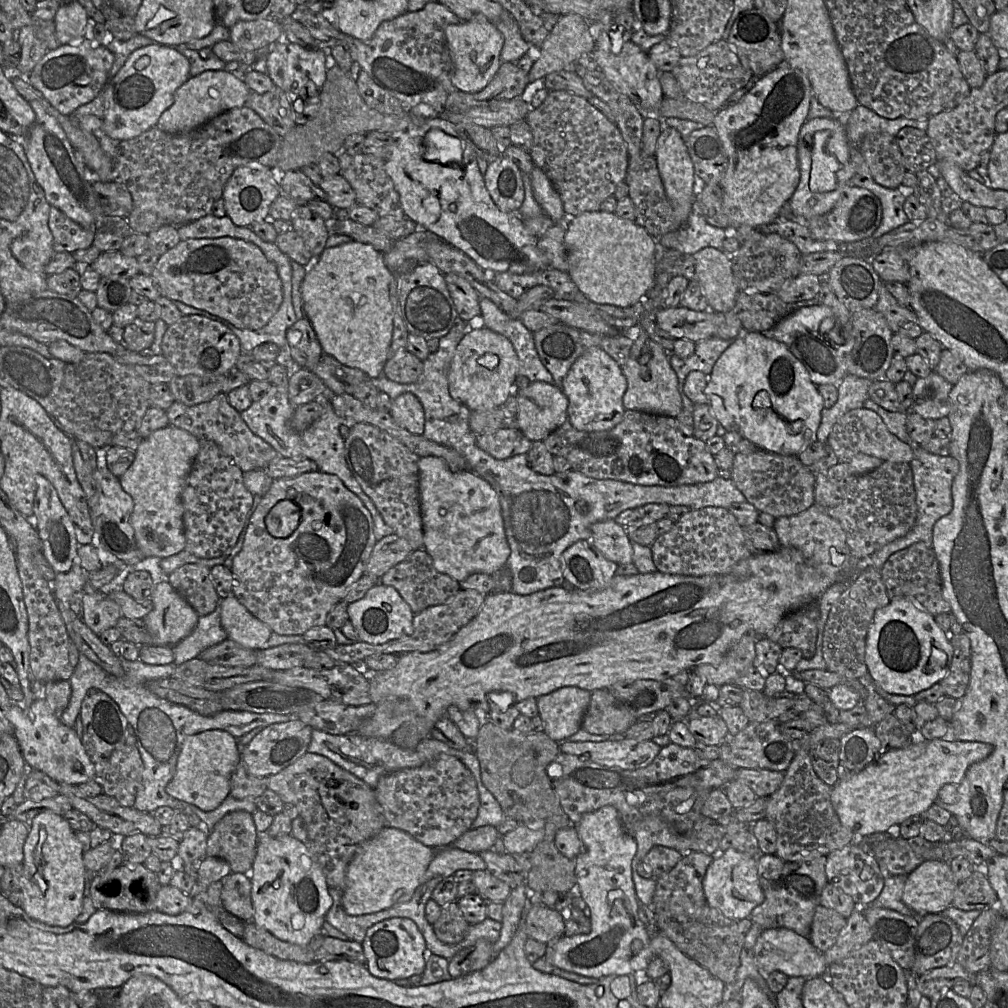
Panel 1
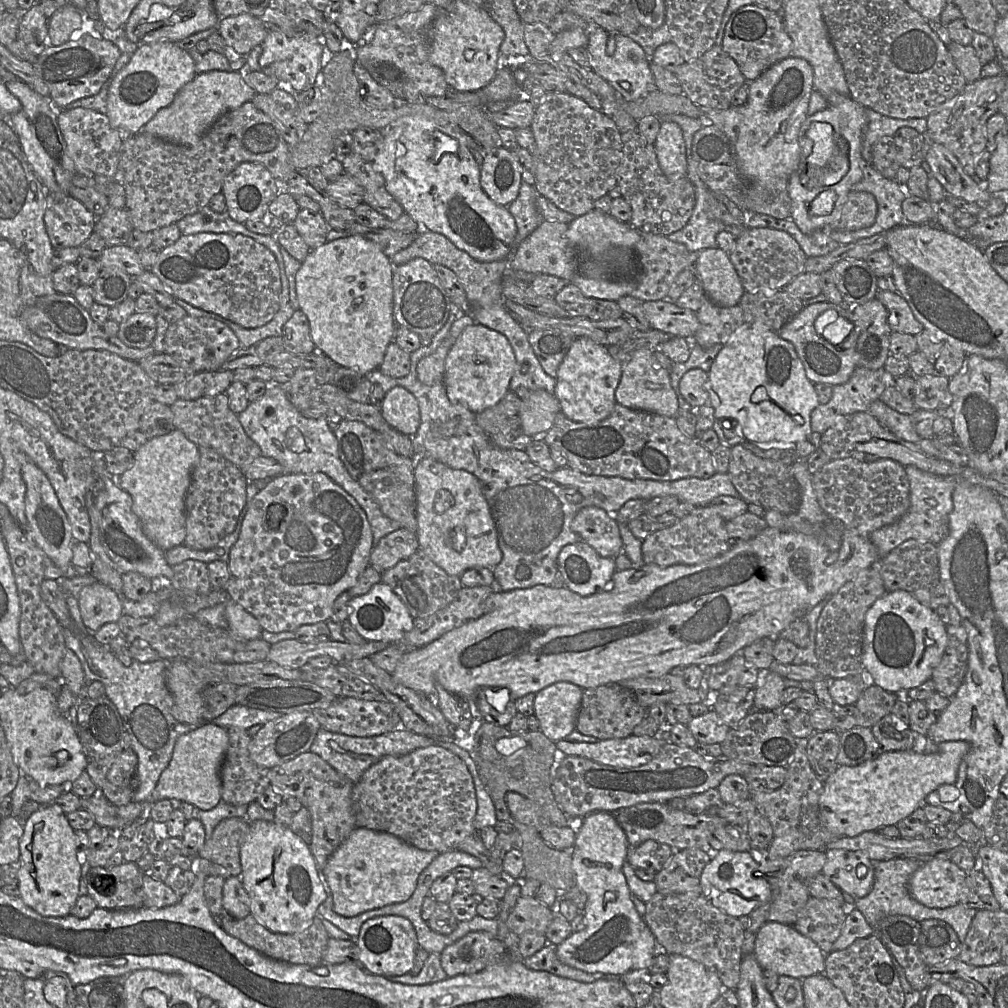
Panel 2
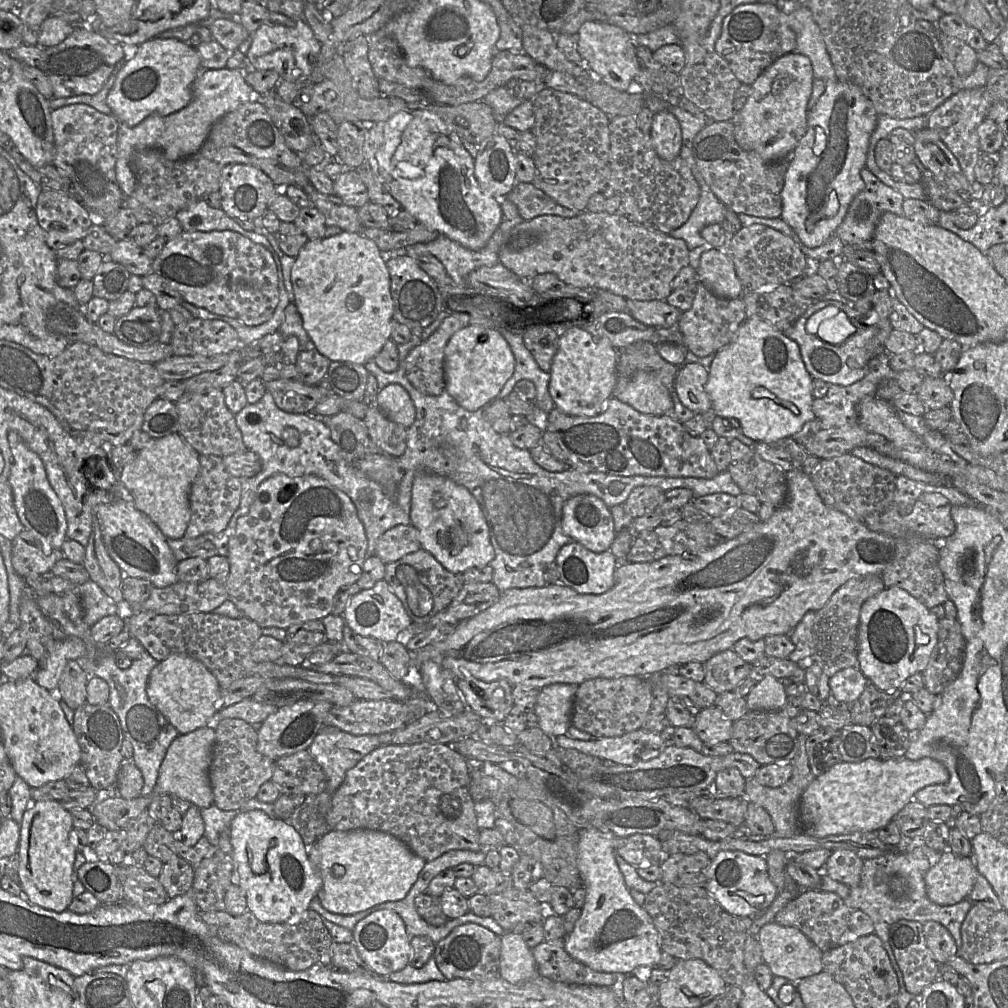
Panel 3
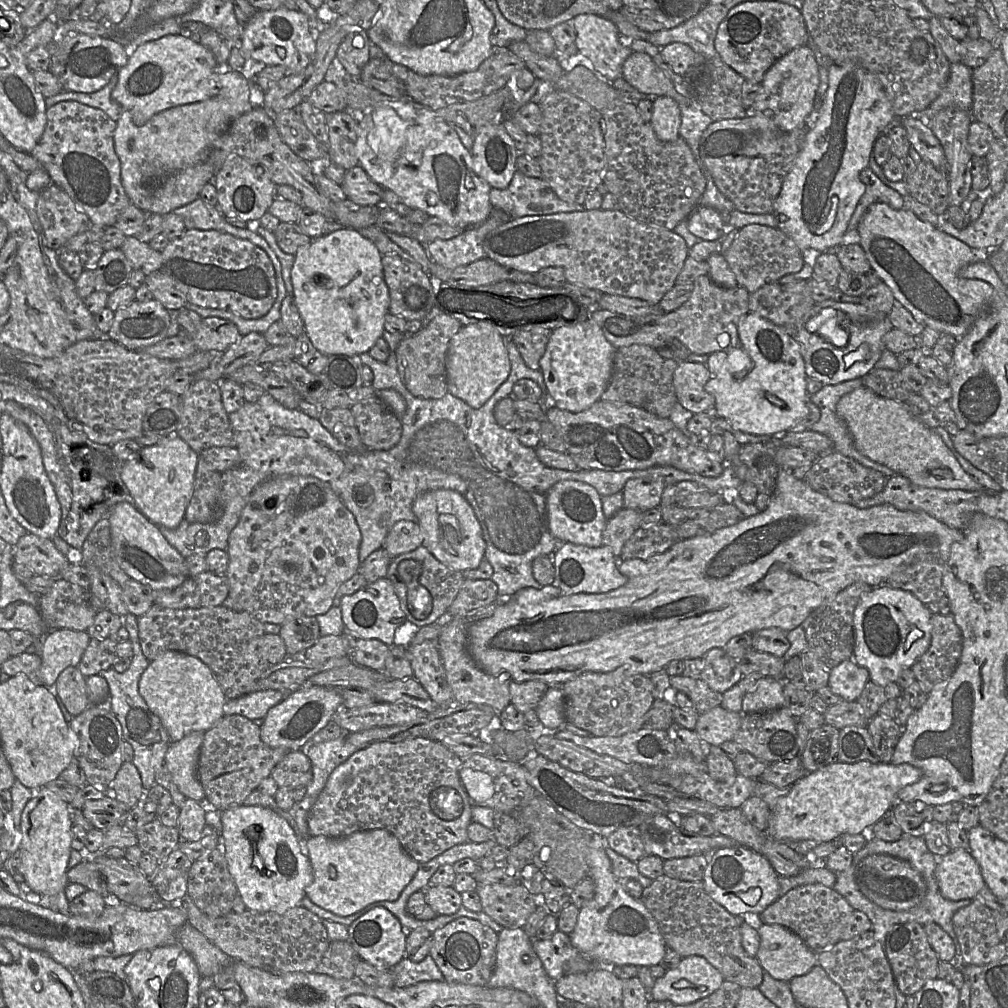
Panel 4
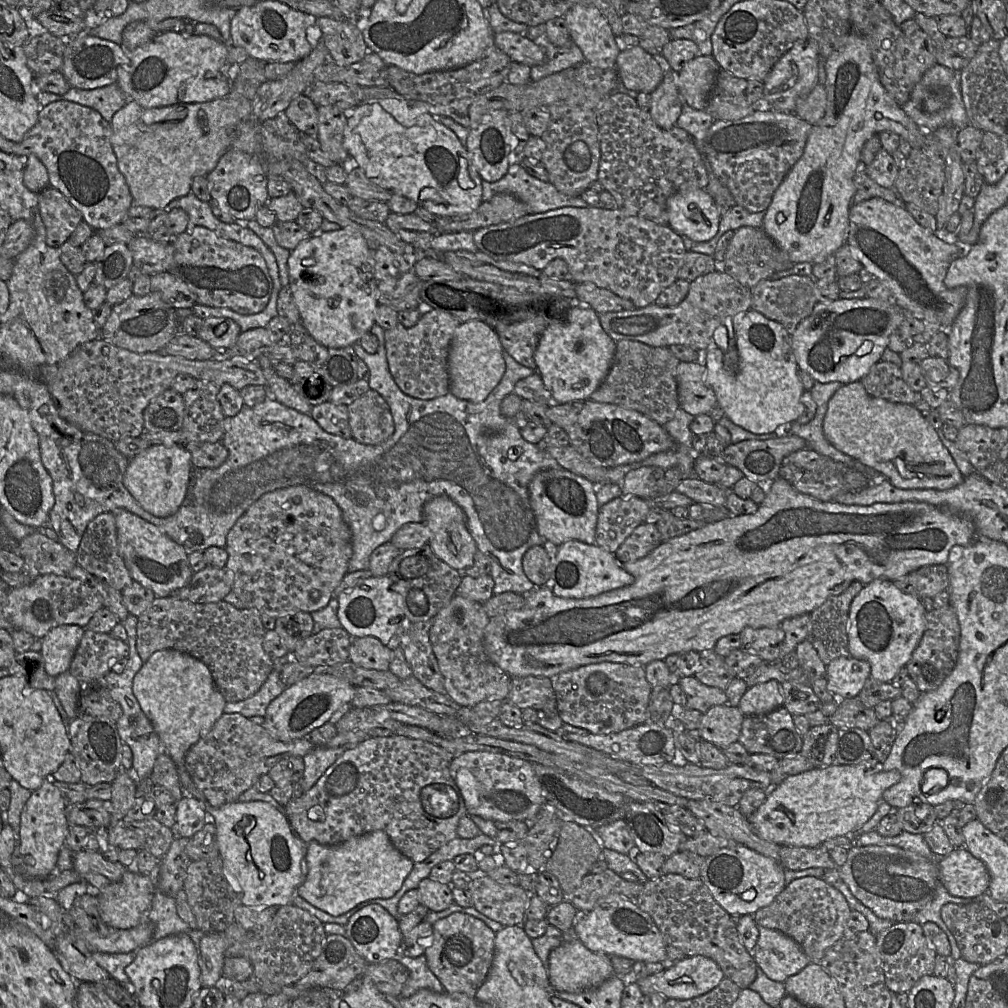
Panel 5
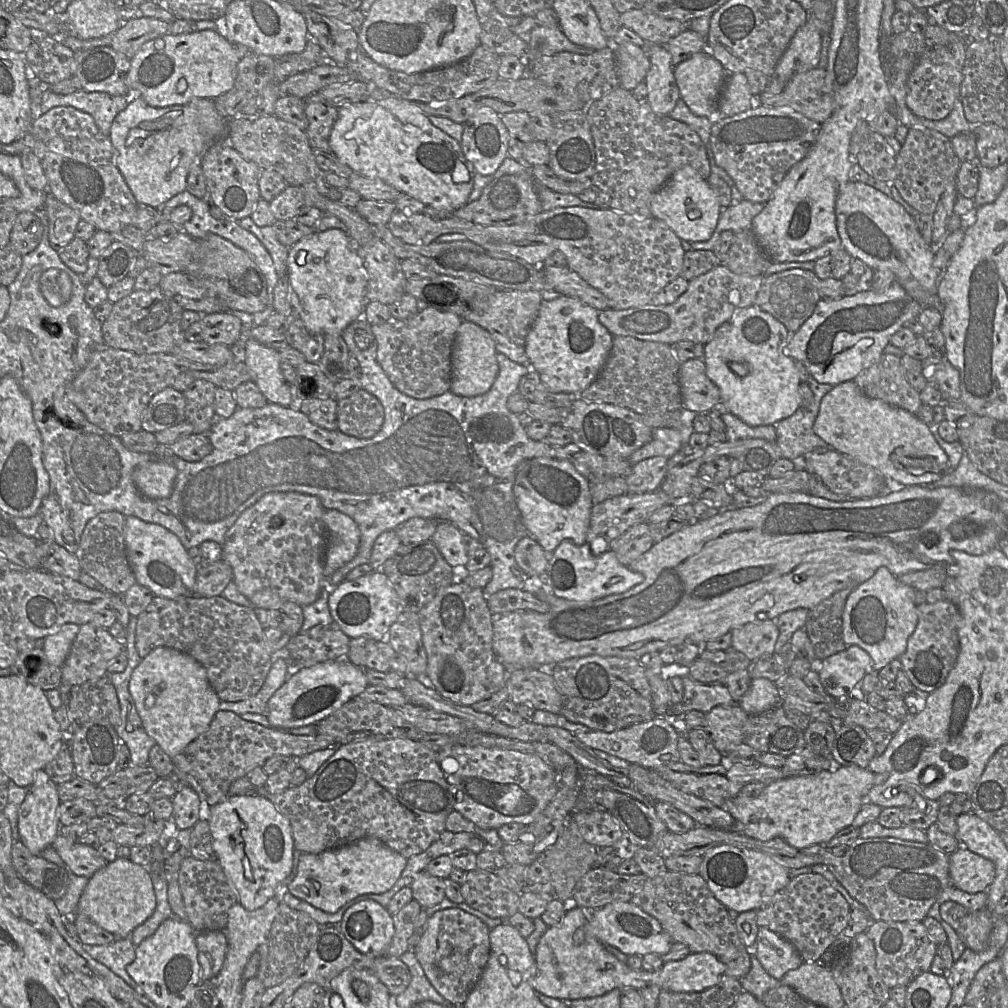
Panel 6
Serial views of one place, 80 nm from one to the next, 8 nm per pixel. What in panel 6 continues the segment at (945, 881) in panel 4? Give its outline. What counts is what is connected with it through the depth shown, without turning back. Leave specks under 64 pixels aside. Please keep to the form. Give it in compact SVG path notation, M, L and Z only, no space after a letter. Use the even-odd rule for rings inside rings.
M960 846L949 856L949 874L956 888L976 894L986 892L996 876L992 861Z

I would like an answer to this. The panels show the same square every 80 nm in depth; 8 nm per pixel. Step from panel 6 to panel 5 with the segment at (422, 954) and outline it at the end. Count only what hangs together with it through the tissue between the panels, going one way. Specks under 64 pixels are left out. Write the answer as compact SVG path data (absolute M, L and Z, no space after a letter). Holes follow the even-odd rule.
M453 912L432 927L433 937L424 952L429 969L442 983L445 992L474 997L492 964L495 932L482 920L463 912Z

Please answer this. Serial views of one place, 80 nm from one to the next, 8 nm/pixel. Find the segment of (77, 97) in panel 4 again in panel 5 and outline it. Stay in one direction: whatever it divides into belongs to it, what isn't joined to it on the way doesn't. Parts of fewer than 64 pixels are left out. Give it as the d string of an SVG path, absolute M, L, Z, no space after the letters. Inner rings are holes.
M117 82L89 90L71 87L63 95L42 92L37 96L37 99L42 108L57 101L71 101L90 107L99 112L109 123L111 123L114 114L129 100Z

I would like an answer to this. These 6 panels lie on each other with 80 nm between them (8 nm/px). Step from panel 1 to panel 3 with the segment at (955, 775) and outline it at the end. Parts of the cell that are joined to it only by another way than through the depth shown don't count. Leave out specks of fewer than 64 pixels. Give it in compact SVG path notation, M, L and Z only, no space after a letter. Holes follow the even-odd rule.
M903 756L893 759L868 758L861 762L841 761L815 777L805 789L798 807L800 822L805 833L819 838L877 831L894 820L897 813L913 800L918 790L933 784L947 783L949 778L947 768L941 762L929 757L919 760L910 760Z

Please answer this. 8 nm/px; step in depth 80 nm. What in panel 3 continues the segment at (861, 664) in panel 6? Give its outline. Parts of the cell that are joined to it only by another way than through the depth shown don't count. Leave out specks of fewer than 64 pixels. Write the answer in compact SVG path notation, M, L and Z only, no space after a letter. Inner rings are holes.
M848 667L829 679L831 694L839 701L852 704L862 694L868 683L859 667Z

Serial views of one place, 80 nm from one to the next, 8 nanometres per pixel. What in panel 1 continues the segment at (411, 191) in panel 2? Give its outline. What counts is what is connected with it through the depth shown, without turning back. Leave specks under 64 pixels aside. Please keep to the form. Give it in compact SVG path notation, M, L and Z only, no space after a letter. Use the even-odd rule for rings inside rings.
M436 117L433 119L426 120L424 124L421 124L421 126L417 128L413 128L412 130L405 130L404 132L397 132L397 133L390 133L390 135L395 139L395 151L393 151L390 157L385 161L385 171L391 178L394 184L394 188L399 194L400 204L404 211L405 216L411 219L414 223L416 223L419 229L424 229L428 232L431 232L435 234L437 237L439 237L440 239L444 240L445 242L463 251L466 255L468 255L471 259L473 259L484 270L493 270L496 273L510 272L513 274L525 274L525 273L530 273L530 272L537 271L540 269L548 268L549 260L547 259L546 255L538 247L539 238L531 234L531 232L525 226L524 221L521 219L521 217L517 213L507 213L507 212L501 211L492 200L485 186L483 175L481 174L481 171L478 166L477 154L475 150L470 146L470 144L465 143L465 141L462 140L463 141L463 164L462 165L444 165L441 163L427 162L426 160L423 159L423 153L425 150L424 137L428 131L433 130L433 129L439 129L448 135L461 139L461 135L462 135L461 130L455 124L449 123L445 119L446 118Z

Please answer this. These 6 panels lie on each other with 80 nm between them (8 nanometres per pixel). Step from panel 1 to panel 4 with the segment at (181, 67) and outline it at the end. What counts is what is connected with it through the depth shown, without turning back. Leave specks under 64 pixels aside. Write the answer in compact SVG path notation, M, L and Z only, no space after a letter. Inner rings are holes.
M181 34L166 35L135 49L127 64L118 71L118 82L111 98L130 112L134 124L141 126L163 110L217 95L218 66L213 53L199 42Z

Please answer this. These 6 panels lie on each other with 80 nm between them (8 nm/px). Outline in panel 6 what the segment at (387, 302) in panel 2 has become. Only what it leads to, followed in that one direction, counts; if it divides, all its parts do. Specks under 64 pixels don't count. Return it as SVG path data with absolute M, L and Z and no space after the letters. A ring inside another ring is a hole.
M330 229L315 231L289 248L287 277L290 287L290 301L296 318L299 317L306 328L315 334L341 334L350 324L360 317L369 302L366 297L368 275L357 248L347 231Z

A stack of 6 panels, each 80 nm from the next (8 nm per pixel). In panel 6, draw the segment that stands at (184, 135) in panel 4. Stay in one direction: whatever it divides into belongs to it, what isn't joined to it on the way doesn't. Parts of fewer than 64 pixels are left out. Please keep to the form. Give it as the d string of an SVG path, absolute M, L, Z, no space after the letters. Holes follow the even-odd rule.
M134 94L129 98L125 109L113 119L108 136L113 146L115 165L136 202L139 205L158 208L176 194L186 190L187 175L191 165L200 162L201 156L210 145L224 140L227 125L228 119L219 114L213 99L210 98L197 98L181 105L153 107Z

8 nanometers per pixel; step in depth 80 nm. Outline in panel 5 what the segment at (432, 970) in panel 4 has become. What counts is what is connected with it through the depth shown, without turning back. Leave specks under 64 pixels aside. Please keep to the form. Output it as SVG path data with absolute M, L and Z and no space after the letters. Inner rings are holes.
M424 954L416 958L398 955L397 960L409 970L409 978L400 997L408 998L421 989L429 989L437 993L445 992L442 983L429 969Z

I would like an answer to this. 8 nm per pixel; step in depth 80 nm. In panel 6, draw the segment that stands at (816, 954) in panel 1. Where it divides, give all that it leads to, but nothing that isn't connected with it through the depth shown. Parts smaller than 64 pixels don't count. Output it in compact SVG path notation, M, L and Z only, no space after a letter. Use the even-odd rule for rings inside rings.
M759 927L751 952L769 975L781 980L784 975L804 963L791 942L765 927Z

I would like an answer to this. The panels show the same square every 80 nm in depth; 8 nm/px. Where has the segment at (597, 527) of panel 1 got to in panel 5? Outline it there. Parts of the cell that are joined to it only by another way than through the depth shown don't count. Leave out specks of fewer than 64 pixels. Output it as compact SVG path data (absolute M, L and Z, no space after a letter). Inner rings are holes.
M546 469L538 472L528 486L531 508L539 534L556 546L576 540L595 544L599 504L596 486L586 478L565 469Z

